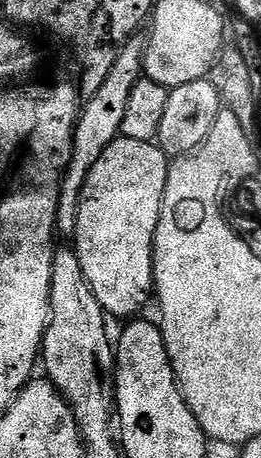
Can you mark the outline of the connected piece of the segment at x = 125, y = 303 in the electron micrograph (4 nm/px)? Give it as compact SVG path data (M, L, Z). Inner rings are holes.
M118 136L109 147L105 148L101 159L94 164L85 179L84 189L80 195L80 211L77 214L77 227L73 236L73 248L101 303L103 312L112 318L135 319L147 304L152 304L155 288L155 232L159 226L159 216L163 210L163 196L167 186L169 158L158 144L150 141L138 141L125 136Z

